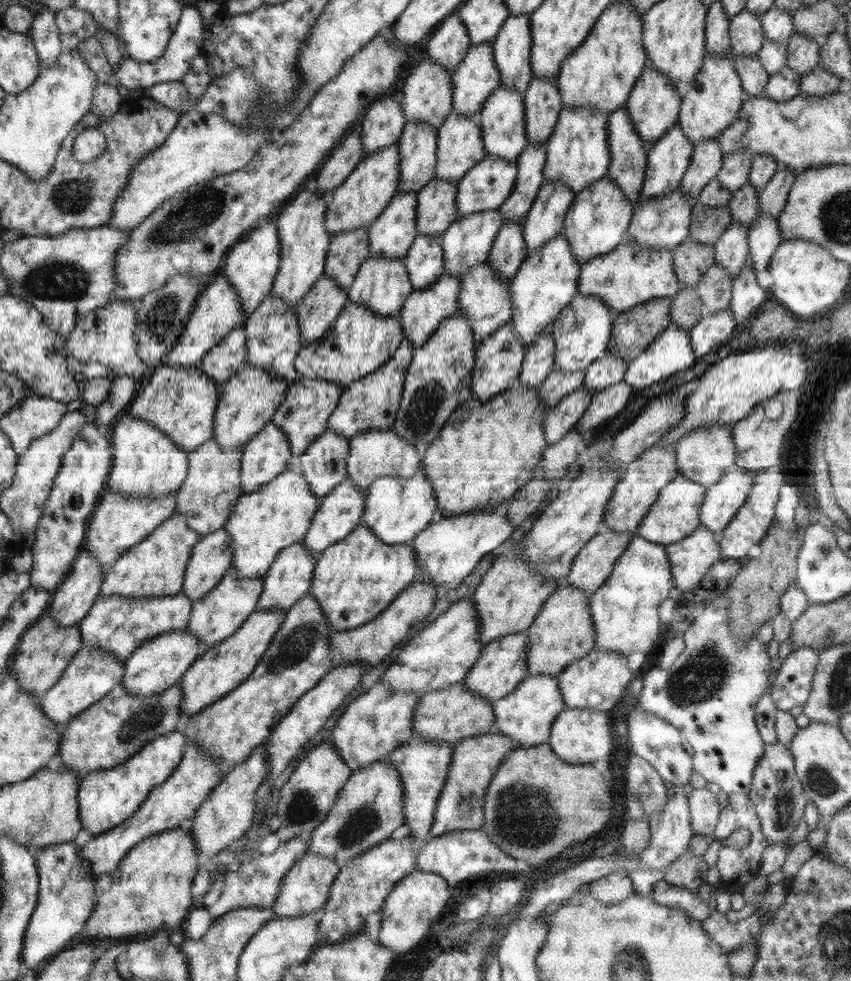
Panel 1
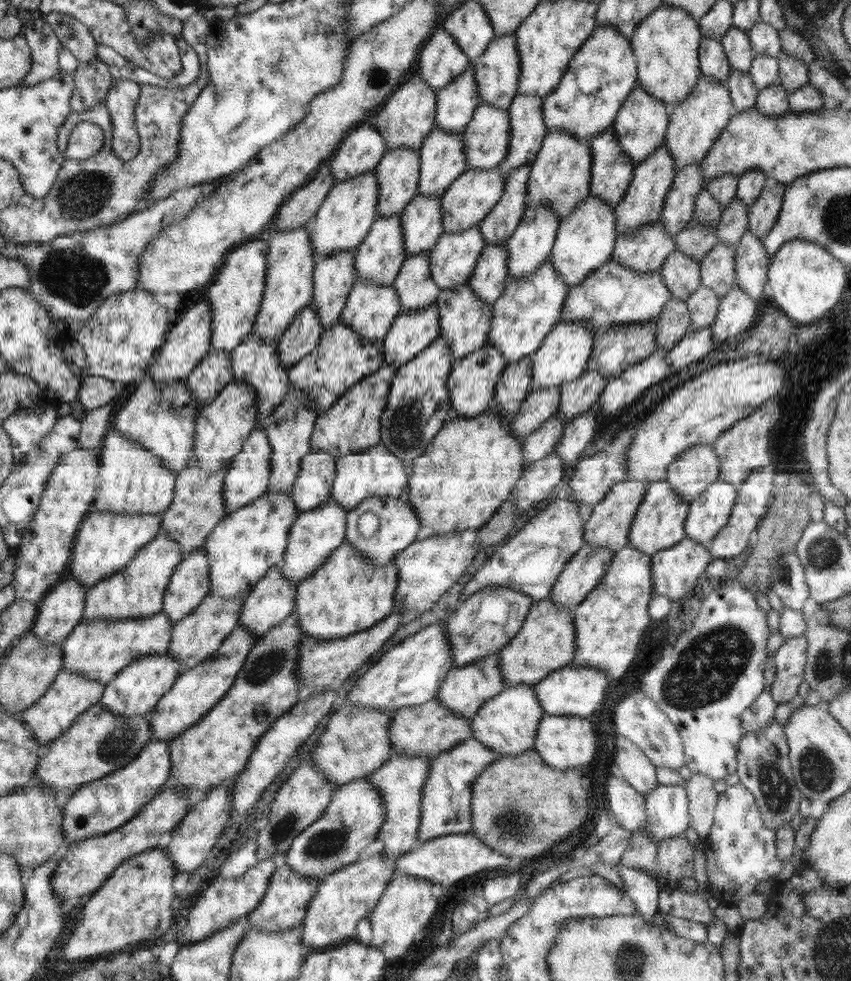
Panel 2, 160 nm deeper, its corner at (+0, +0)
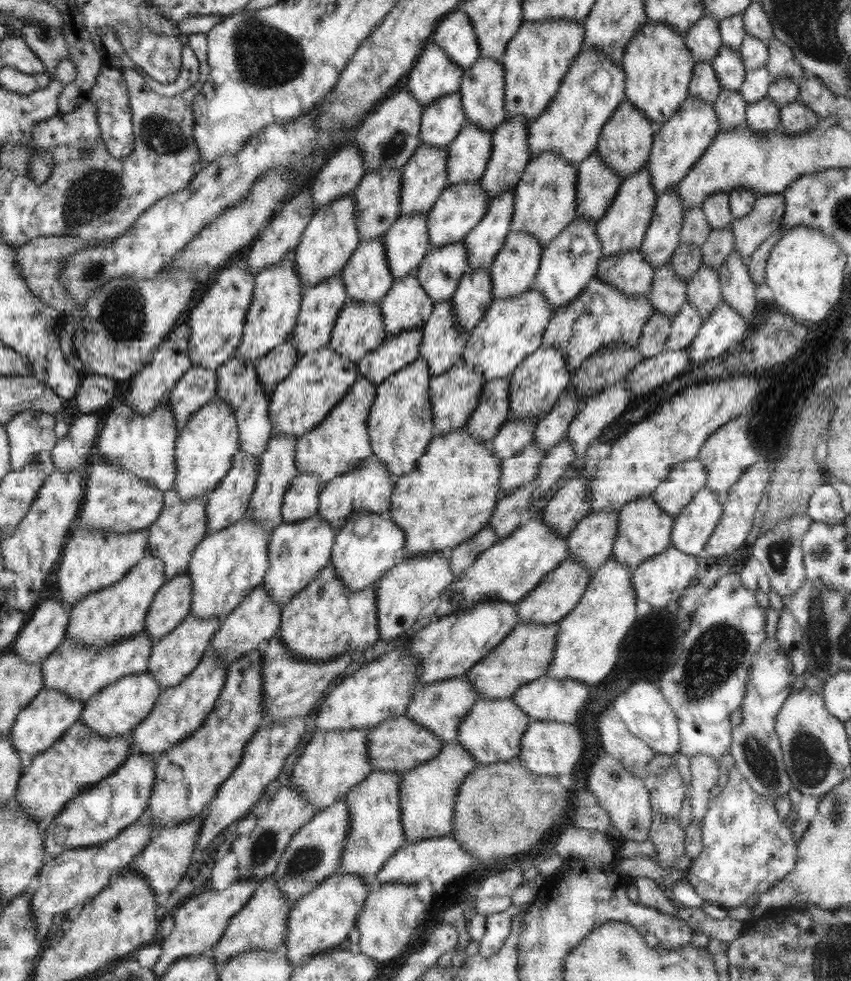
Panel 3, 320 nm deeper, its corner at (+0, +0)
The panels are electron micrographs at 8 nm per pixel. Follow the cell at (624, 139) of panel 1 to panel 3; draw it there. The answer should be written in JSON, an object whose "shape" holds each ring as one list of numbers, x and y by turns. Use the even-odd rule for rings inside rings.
{"shape":[[592,153,576,164,576,214,597,223,614,200,623,178]]}

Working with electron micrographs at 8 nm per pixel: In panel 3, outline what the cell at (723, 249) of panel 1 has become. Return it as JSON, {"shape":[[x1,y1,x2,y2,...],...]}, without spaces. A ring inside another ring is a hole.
{"shape":[[701,265,693,277,687,281,688,300,704,319,717,309,723,300,718,268]]}

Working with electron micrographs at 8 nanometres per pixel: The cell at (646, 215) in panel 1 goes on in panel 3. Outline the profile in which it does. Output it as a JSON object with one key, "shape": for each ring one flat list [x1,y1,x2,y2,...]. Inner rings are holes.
{"shape":[[637,248,601,258,595,276,628,296,645,296,651,291,655,270]]}

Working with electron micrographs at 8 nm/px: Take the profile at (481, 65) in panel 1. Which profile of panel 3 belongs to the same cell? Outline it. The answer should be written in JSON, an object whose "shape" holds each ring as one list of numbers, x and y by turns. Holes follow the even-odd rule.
{"shape":[[461,94,442,96,423,108,420,140,432,147,447,149,466,121]]}

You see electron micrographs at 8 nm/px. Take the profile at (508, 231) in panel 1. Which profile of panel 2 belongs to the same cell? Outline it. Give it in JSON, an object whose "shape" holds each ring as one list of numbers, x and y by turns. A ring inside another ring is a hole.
{"shape":[[486,244,467,281,479,299,490,306,501,297,509,281,507,258,507,246]]}

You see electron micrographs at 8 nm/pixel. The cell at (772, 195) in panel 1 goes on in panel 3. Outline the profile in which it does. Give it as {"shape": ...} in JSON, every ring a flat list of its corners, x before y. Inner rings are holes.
{"shape":[[781,193,757,195,752,210,742,218,731,221,735,250,747,259,762,242,781,227,784,211,785,202]]}

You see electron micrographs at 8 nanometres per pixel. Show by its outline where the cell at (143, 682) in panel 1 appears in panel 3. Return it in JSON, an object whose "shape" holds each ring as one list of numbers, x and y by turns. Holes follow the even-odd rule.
{"shape":[[147,671,125,676,85,701,79,720,100,736,126,735,149,715,161,692,159,682]]}

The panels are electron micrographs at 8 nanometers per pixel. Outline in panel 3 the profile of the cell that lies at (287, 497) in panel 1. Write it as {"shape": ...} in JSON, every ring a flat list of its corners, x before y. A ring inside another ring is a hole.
{"shape":[[243,518,218,532,208,532,192,551,187,574,192,581,190,612,198,618,225,618,252,590,264,582,269,560,268,543,274,528]]}

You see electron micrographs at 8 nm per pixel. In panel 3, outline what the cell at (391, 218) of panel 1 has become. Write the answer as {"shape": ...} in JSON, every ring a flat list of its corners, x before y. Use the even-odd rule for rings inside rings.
{"shape":[[383,236,360,241,340,275,349,302,379,302,395,281,385,258]]}

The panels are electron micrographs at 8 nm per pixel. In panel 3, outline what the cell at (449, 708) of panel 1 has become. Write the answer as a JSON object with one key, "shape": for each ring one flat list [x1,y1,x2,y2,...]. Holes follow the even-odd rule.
{"shape":[[405,714,384,720,367,732,367,755,373,771,402,772,434,758,444,746,433,732]]}

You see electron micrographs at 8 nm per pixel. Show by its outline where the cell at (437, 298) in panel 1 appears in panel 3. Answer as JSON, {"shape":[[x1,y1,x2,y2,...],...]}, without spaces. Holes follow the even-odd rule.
{"shape":[[423,328,388,334,381,346,357,362,360,378,380,385,386,378,418,359,422,337]]}

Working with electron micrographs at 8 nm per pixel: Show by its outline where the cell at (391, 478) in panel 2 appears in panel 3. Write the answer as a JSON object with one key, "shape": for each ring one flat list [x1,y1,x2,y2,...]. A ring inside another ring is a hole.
{"shape":[[374,455,369,456,354,470,337,476,324,484,322,492,320,492,317,514,327,520,335,531,351,522,355,516,362,512,374,512,377,516,381,513,387,514,392,494,394,494,394,484,391,472,385,468,379,458]]}

